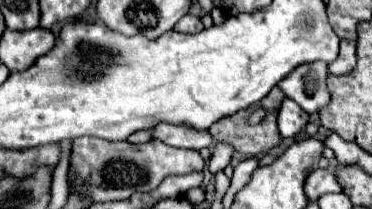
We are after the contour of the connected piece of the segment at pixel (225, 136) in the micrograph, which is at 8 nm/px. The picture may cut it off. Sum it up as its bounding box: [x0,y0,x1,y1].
[209,87,285,157]

